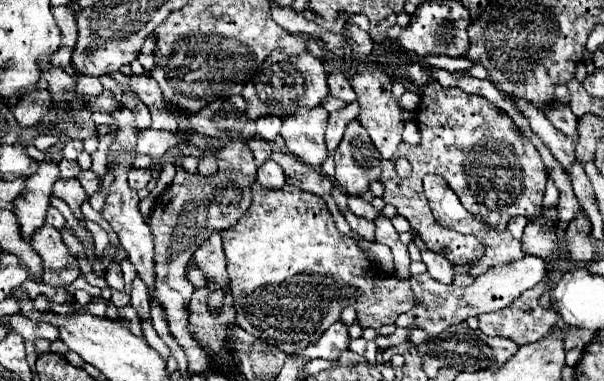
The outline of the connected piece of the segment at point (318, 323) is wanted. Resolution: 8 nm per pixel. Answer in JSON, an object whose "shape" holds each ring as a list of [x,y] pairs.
{"shape":[[[257,182],[251,192],[253,202],[249,210],[233,228],[221,232],[223,248],[229,260],[227,274],[235,298],[237,326],[263,342],[275,344],[287,354],[291,350],[293,354],[297,350],[305,350],[309,344],[315,344],[321,334],[341,318],[341,310],[345,306],[353,306],[357,310],[357,318],[361,322],[373,322],[373,328],[395,324],[399,314],[415,306],[409,280],[399,280],[389,274],[389,278],[373,282],[373,276],[379,274],[377,268],[369,262],[353,238],[343,236],[335,228],[325,200],[293,186],[285,186],[283,190],[265,190]]]}

